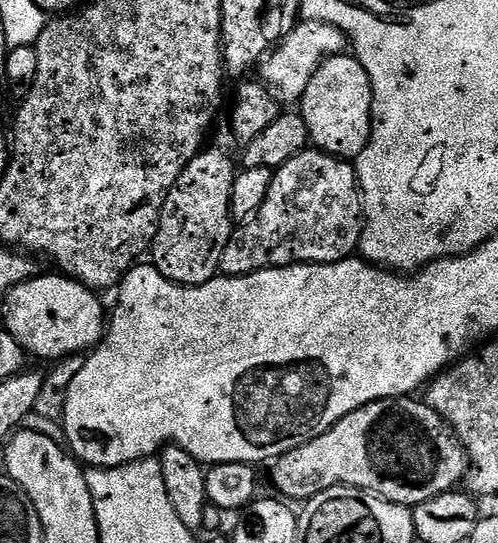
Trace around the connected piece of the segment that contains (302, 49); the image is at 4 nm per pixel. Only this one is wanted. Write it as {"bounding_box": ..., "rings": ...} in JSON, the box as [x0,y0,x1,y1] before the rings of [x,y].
{"bounding_box":[261,21,348,103],"rings":[[[299,21],[294,30],[275,45],[268,57],[261,63],[261,81],[265,82],[283,103],[301,103],[304,92],[308,88],[308,80],[333,54],[344,54],[348,50],[348,39],[346,34],[332,24],[323,22]]]}

